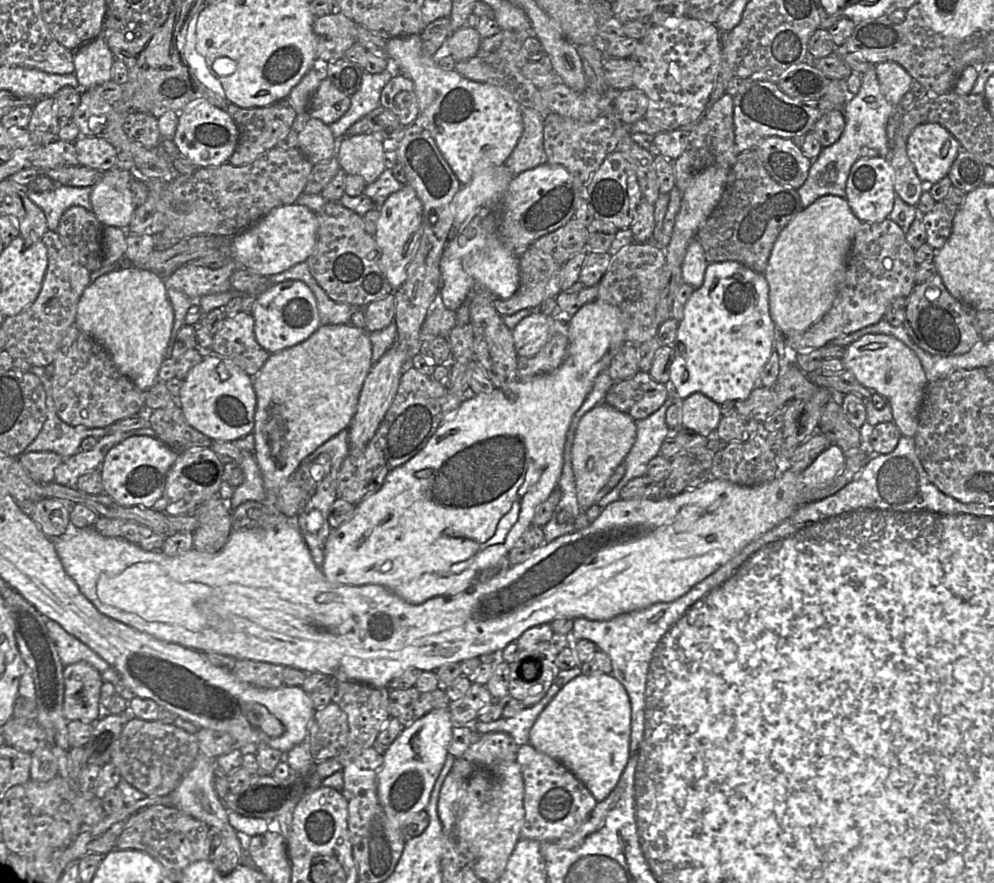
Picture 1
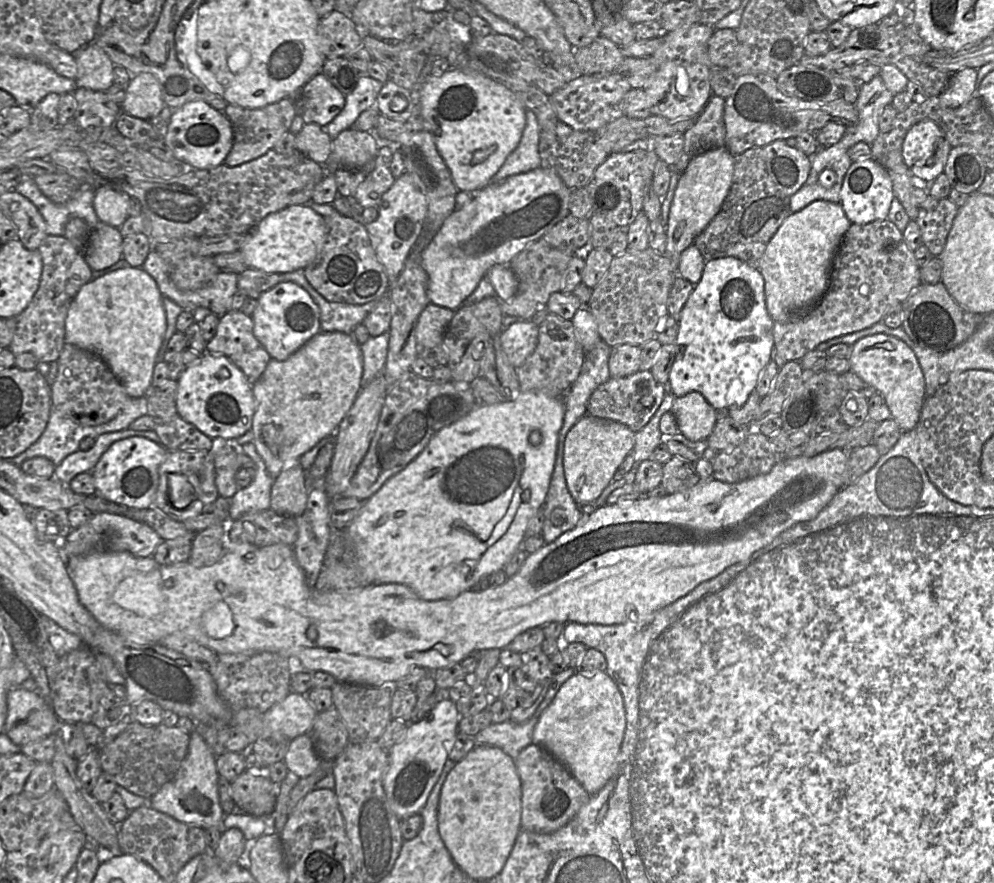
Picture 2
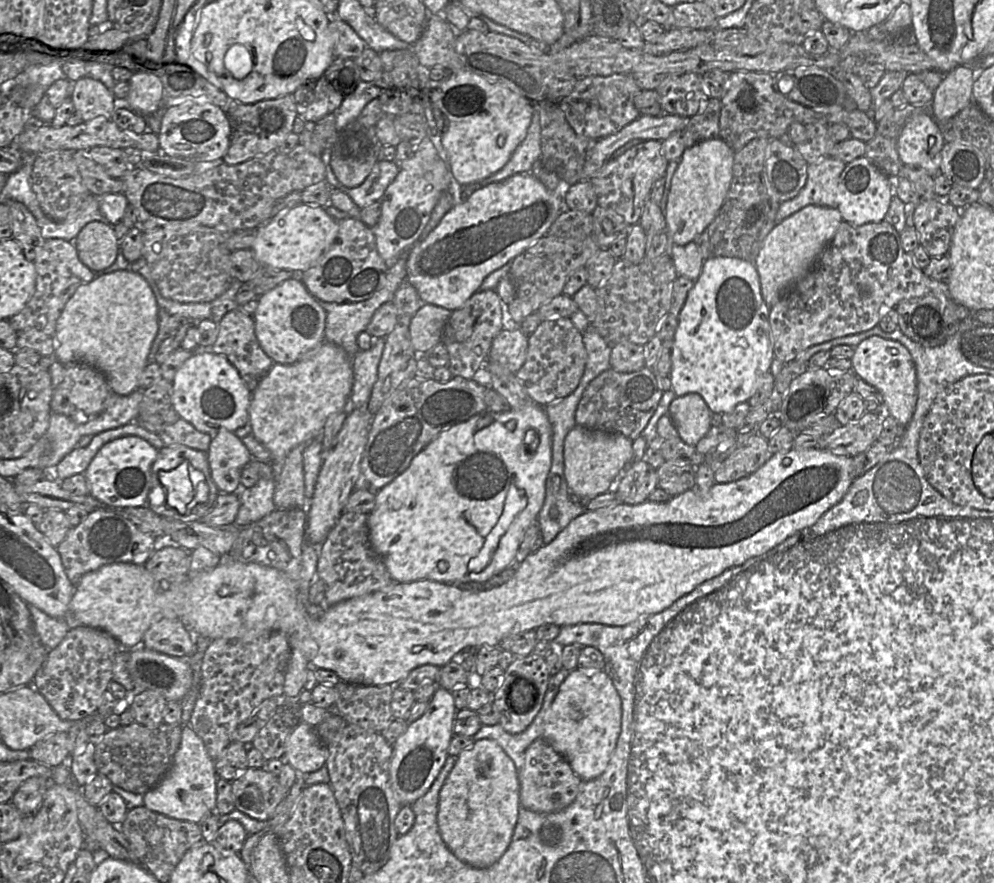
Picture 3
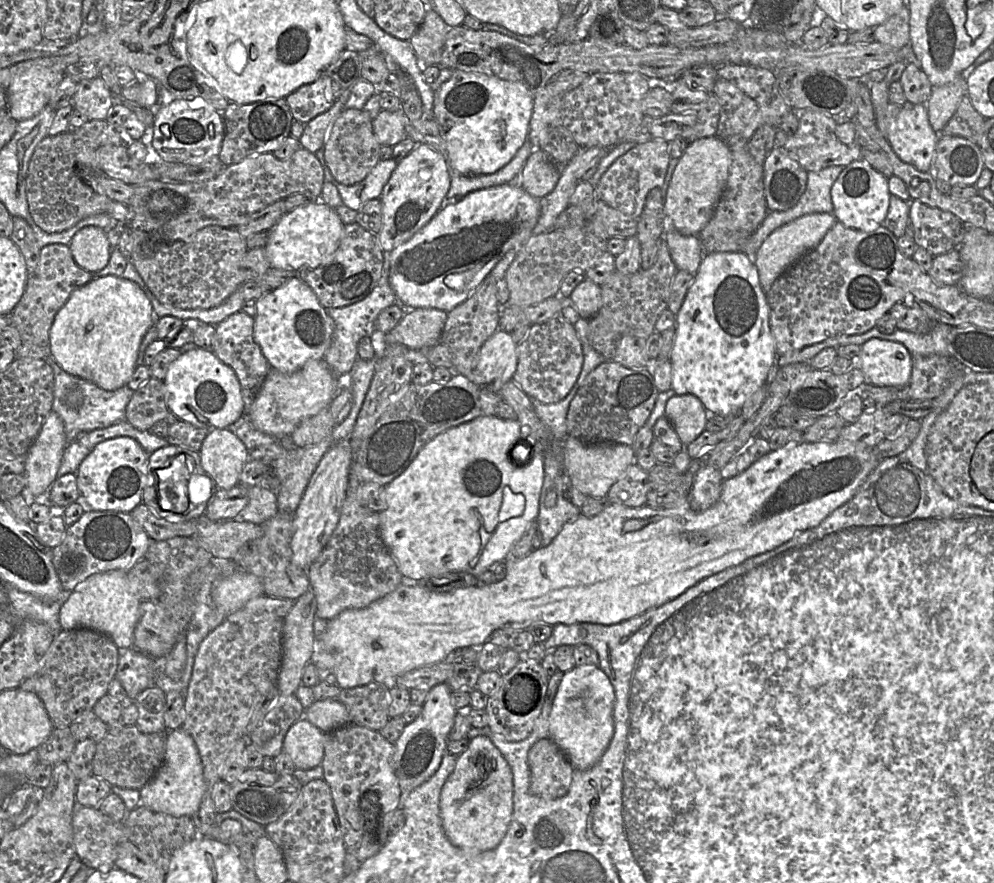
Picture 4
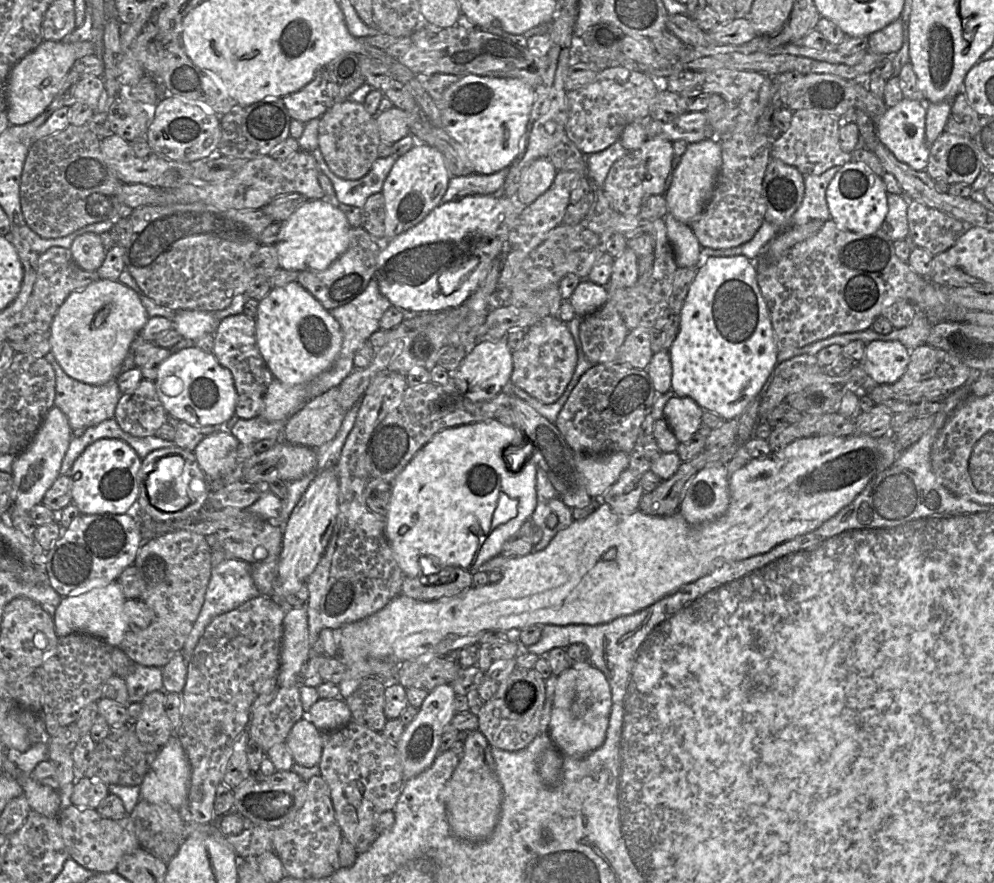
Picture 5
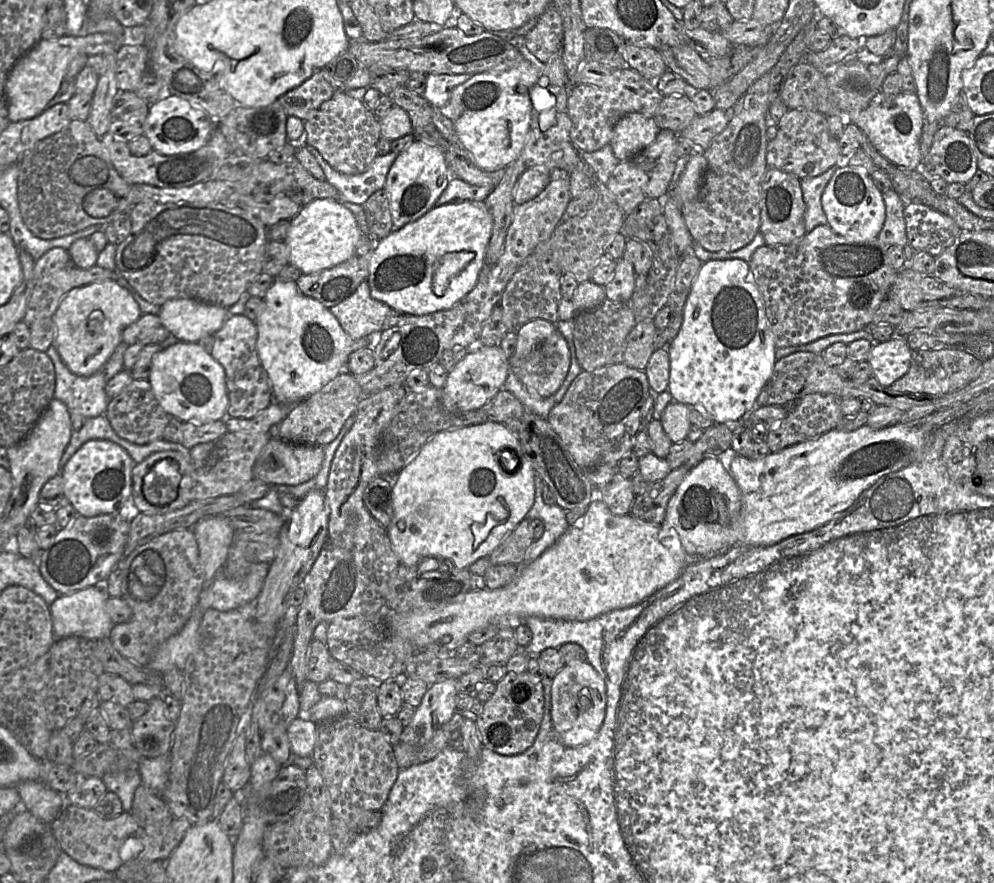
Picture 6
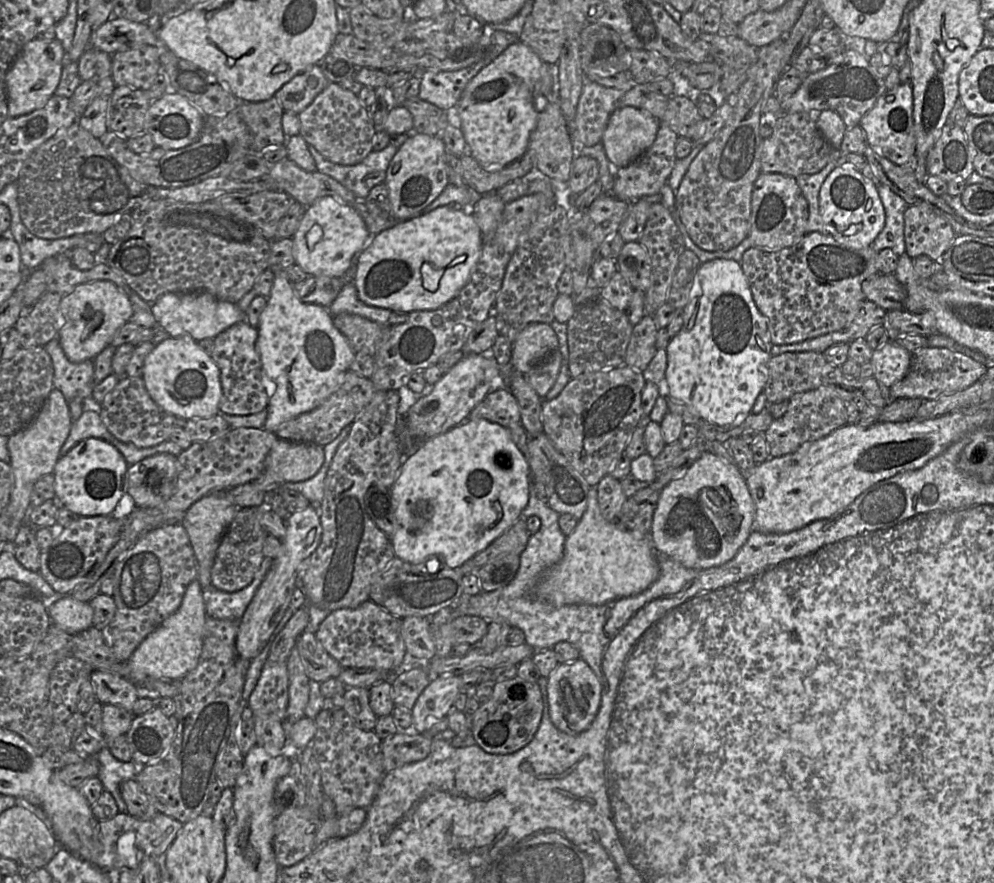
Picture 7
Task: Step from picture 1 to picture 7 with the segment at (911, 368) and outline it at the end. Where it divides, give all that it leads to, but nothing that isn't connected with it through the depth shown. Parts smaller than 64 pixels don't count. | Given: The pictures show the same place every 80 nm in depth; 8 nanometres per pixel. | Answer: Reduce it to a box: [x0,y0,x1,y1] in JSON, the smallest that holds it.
[872,341,911,387]

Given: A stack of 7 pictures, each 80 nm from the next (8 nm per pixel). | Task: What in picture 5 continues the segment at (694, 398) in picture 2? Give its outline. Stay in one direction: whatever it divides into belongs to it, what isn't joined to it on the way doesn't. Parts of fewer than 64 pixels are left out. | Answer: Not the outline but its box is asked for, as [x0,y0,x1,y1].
[663,396,703,443]

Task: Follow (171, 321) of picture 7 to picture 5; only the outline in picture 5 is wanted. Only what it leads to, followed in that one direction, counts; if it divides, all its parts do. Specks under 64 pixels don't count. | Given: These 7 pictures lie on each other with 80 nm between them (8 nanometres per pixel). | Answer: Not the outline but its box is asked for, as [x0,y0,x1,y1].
[171,309,220,340]

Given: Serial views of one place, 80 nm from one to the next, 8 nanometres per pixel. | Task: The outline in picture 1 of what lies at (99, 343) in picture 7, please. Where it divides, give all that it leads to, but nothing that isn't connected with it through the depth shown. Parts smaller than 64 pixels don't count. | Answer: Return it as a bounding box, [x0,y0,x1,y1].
[75,267,174,392]

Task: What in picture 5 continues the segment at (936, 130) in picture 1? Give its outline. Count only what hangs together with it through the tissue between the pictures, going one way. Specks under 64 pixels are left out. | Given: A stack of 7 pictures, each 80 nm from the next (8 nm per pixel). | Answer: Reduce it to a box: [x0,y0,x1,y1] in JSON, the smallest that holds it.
[876,98,930,171]

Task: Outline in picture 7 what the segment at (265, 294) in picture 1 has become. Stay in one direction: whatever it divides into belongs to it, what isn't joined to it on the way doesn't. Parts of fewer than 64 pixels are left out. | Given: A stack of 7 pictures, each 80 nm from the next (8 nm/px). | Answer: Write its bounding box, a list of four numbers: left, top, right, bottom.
[256,270,356,432]

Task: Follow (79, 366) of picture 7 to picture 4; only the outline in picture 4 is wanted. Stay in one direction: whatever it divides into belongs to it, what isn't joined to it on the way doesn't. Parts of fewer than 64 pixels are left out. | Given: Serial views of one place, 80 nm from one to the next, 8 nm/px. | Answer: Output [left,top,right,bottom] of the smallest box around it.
[45,354,134,444]

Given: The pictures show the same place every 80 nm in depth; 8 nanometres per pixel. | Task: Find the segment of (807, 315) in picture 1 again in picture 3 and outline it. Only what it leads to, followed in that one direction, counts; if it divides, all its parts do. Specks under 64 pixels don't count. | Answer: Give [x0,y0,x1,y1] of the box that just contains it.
[755,205,842,307]

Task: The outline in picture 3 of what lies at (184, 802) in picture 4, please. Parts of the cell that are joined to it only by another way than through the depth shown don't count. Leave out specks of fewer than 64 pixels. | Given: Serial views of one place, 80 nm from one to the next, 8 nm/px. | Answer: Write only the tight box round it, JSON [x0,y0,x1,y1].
[143,725,217,824]

